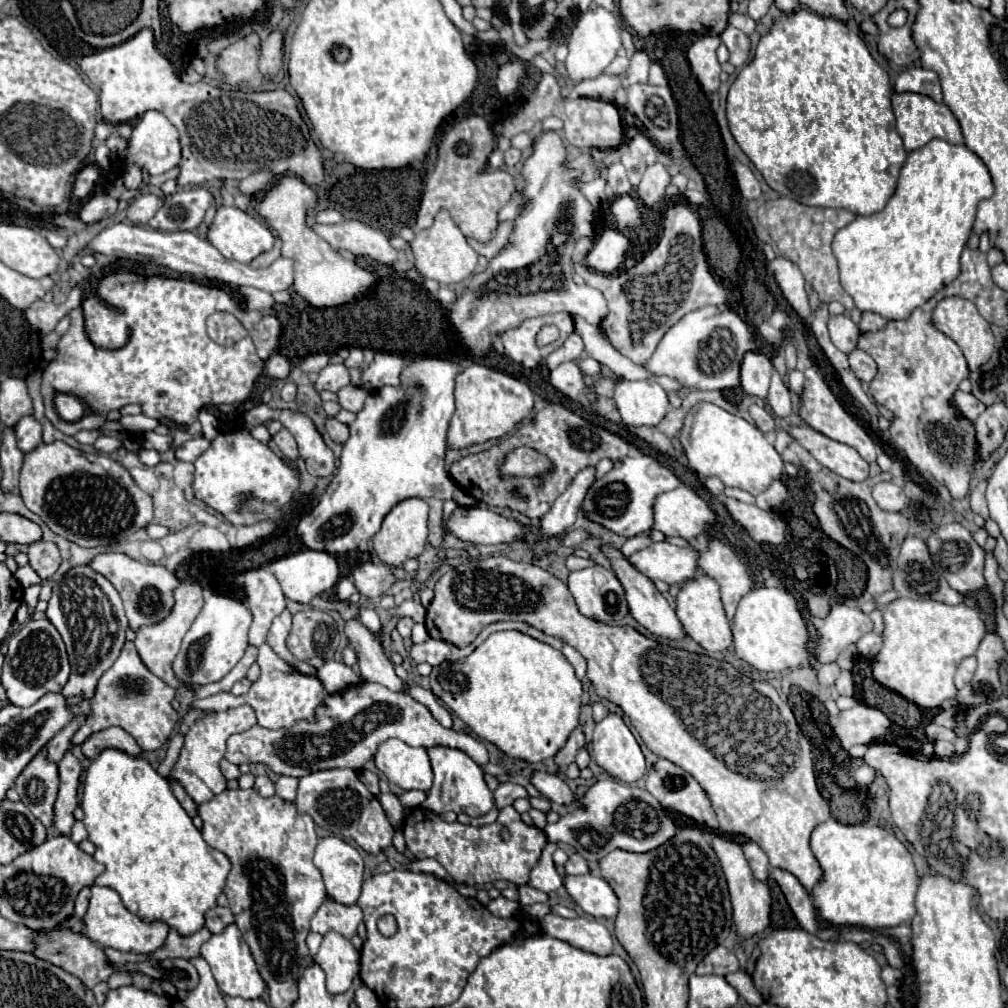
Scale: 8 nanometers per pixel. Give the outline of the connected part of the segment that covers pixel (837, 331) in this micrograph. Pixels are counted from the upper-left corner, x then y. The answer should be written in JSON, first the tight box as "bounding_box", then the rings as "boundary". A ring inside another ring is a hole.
{"bounding_box":[828,315,860,353],"boundary":[[[836,315],[830,317],[828,321],[828,329],[830,329],[830,339],[832,343],[842,351],[842,353],[852,353],[858,345],[858,337],[860,337],[860,329],[858,325],[846,317],[846,315]]]}

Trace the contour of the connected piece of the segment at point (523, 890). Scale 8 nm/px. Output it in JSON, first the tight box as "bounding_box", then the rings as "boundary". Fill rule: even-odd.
{"bounding_box":[520,885,546,905],"boundary":[[[522,885],[520,887],[520,903],[522,905],[528,905],[528,903],[536,903],[536,901],[546,901],[546,893],[538,891],[538,889],[532,889],[530,885]]]}

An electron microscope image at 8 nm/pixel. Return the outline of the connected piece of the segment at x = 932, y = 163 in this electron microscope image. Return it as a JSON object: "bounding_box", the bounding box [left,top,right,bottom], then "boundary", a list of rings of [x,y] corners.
{"bounding_box":[832,139,994,319],"boundary":[[[932,139],[924,147],[910,151],[900,171],[896,193],[884,211],[870,217],[856,217],[850,225],[842,227],[832,241],[844,291],[852,295],[860,311],[874,311],[884,319],[906,319],[912,309],[924,305],[936,291],[960,275],[960,253],[972,233],[978,203],[992,195],[994,185],[988,167],[966,145]]]}

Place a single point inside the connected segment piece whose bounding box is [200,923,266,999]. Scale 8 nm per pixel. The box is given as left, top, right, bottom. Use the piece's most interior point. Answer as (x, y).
(233, 966)

